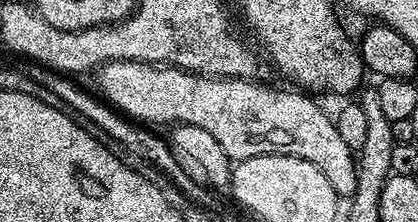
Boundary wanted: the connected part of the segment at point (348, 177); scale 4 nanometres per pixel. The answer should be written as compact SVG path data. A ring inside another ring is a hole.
M111 61L104 63L96 72L95 78L101 86L100 94L118 112L124 113L130 120L136 121L141 125L155 125L153 123L169 123L168 125L199 125L199 129L203 129L207 133L211 133L211 137L215 137L215 141L219 141L219 145L223 149L223 153L227 153L230 161L240 161L247 157L259 157L260 155L294 155L295 157L303 157L303 161L311 161L311 165L315 165L315 169L319 169L319 173L323 173L323 177L327 177L327 181L331 181L331 189L335 189L338 197L351 196L356 189L357 179L357 159L355 153L344 143L343 137L339 137L339 129L336 122L316 103L308 94L302 93L297 89L289 89L293 91L276 91L273 87L264 87L261 81L252 79L223 79L211 75L196 75L194 71L185 71L181 67L170 67L168 65L158 65L156 63L140 63L139 61Z

